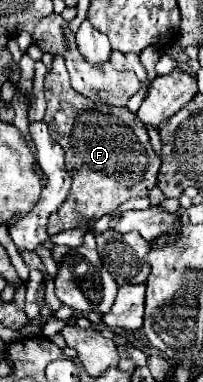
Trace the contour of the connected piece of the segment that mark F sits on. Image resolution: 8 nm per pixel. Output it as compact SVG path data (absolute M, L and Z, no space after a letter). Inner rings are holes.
M61 56L53 58L53 68L45 74L45 100L45 122L51 138L63 146L65 164L73 178L67 200L49 220L49 236L113 214L133 196L149 196L157 182L161 158L151 148L147 130L135 114L79 96L69 84Z

